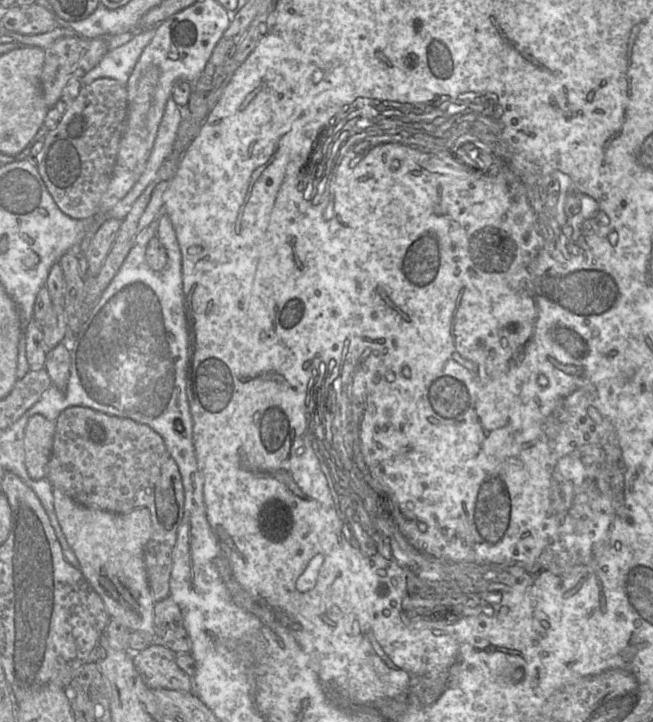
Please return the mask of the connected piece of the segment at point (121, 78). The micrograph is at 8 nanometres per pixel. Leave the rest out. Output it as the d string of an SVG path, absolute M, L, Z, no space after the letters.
M155 28L136 31L130 41L108 51L93 69L81 77L81 85L88 85L98 78L111 78L126 86L140 55L154 37L154 33Z

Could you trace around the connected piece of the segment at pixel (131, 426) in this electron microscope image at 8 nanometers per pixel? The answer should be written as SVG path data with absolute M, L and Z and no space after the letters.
M72 406L60 413L46 478L76 502L113 513L145 507L150 512L151 536L144 561L155 602L170 594L172 554L184 515L184 489L177 464L164 442L145 424L111 416L88 407Z

